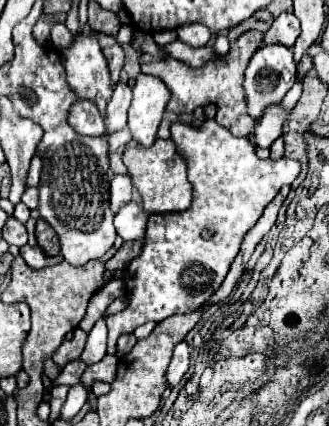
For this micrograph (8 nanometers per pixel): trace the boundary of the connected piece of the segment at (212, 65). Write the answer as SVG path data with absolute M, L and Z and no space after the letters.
M246 31L236 41L230 43L230 51L224 57L210 59L202 67L190 67L184 61L166 57L166 59L154 59L152 63L142 65L142 73L160 77L166 87L172 91L172 99L168 103L168 111L180 115L180 113L192 113L196 107L204 107L208 103L214 103L218 107L216 123L226 127L234 137L246 137L254 129L254 121L250 121L250 115L246 113L246 99L244 99L244 69L254 55L254 51L262 45L262 33L260 31Z

